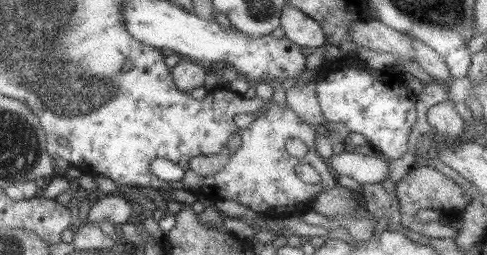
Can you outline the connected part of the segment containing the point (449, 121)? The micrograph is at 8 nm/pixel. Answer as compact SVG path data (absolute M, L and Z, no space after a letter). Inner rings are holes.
M449 99L430 106L425 116L432 132L439 132L449 140L457 140L465 128L461 116L453 107L453 101Z

